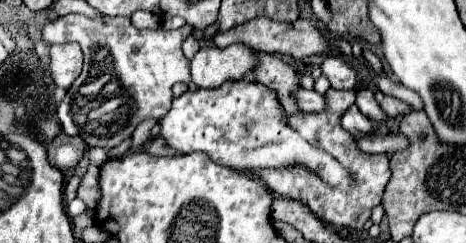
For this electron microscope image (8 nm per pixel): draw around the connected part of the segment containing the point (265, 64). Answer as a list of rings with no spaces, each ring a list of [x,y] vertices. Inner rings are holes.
[[[258,54],[258,64],[252,72],[256,82],[276,92],[284,112],[288,114],[298,112],[298,106],[294,104],[294,98],[292,98],[294,90],[298,88],[298,78],[292,66],[284,64],[276,54]]]

